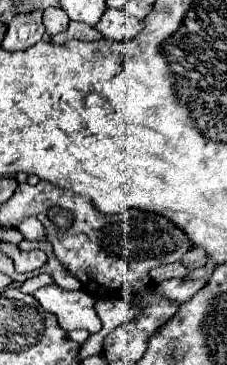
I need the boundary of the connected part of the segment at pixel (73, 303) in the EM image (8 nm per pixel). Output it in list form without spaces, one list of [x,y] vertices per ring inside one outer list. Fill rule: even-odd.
[[[58,285],[40,287],[32,293],[40,305],[58,317],[58,323],[66,332],[75,329],[86,329],[88,333],[98,333],[102,323],[94,311],[94,297],[78,291],[66,291]]]

